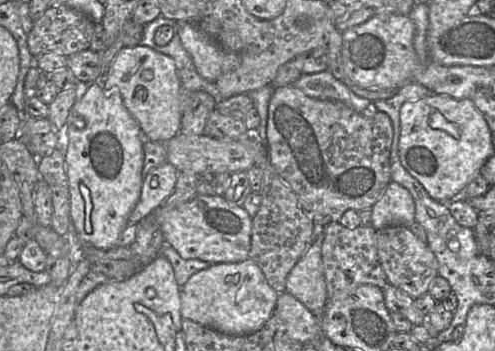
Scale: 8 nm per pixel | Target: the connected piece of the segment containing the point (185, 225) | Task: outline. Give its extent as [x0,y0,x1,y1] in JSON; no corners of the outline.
[161,195,252,265]

